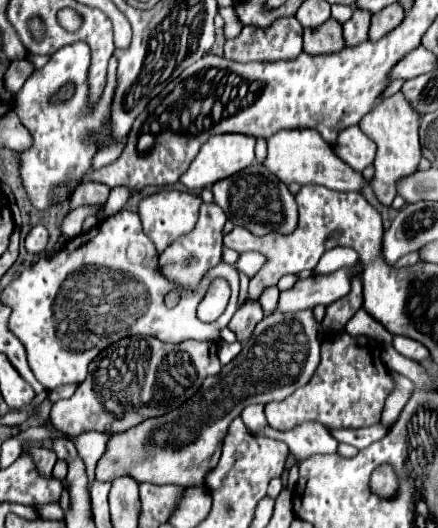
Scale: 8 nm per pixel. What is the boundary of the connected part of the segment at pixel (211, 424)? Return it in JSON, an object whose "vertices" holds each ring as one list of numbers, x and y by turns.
{"vertices":[[302,310,294,314,270,314,266,316,252,332,250,340,244,344,242,352,222,368,218,376,204,380,198,394,194,394,186,404,176,410,170,410,164,416,148,418,136,428,130,428,122,434,114,434,108,442,106,454,98,460,96,480,112,482,118,476,132,476,138,482,152,484,178,484,178,486,204,486,204,478,212,466,220,460,222,440,230,422,250,404,268,404,274,400,288,398,294,390,306,386,314,376,320,364,320,342,324,338,320,322,312,316,312,310]]}

